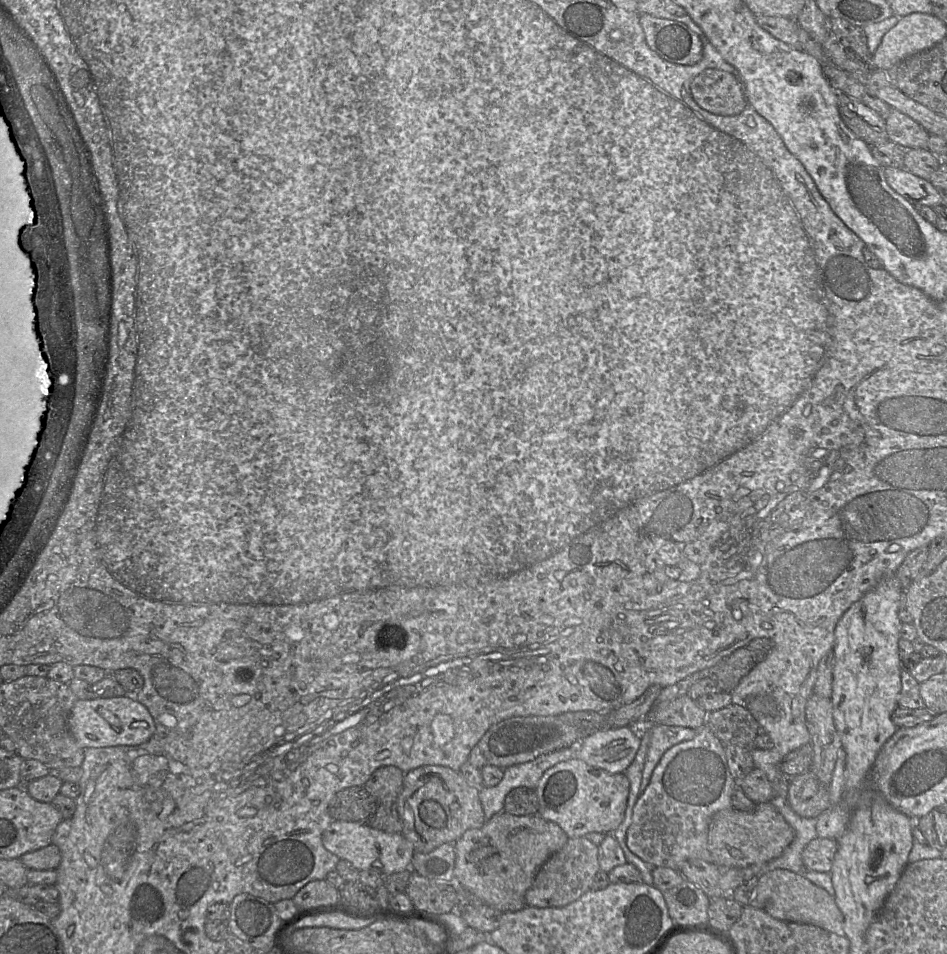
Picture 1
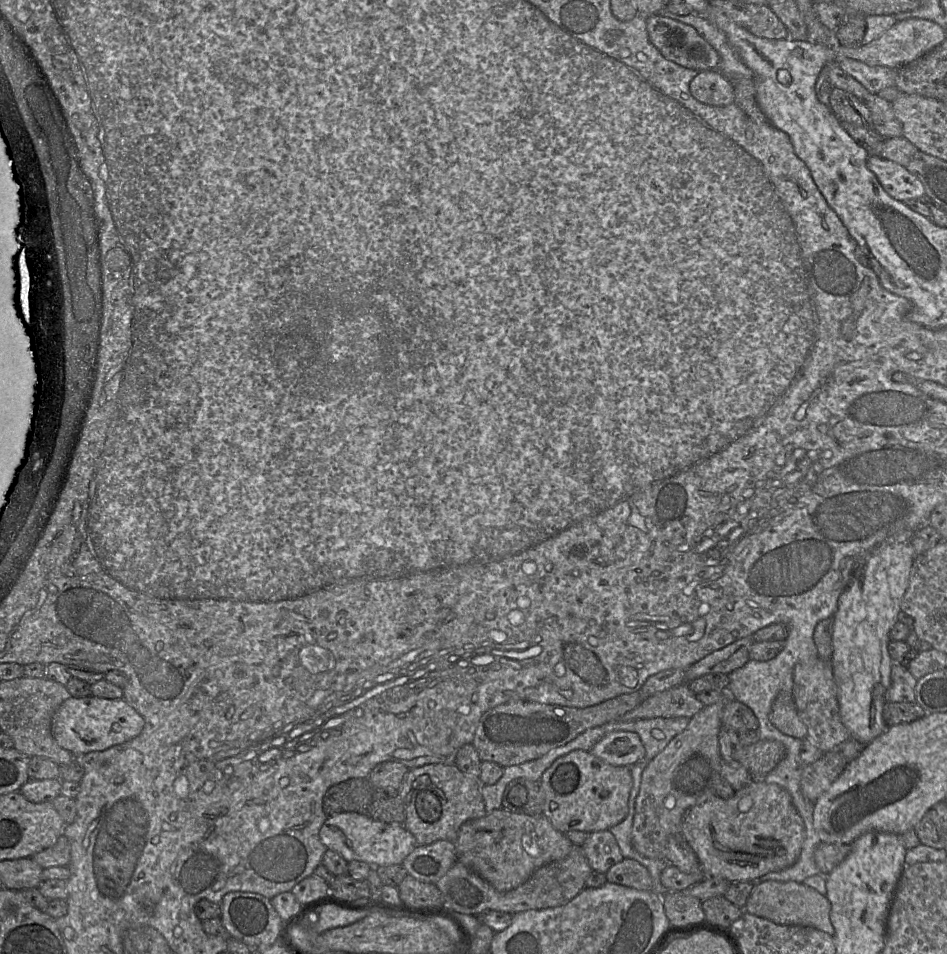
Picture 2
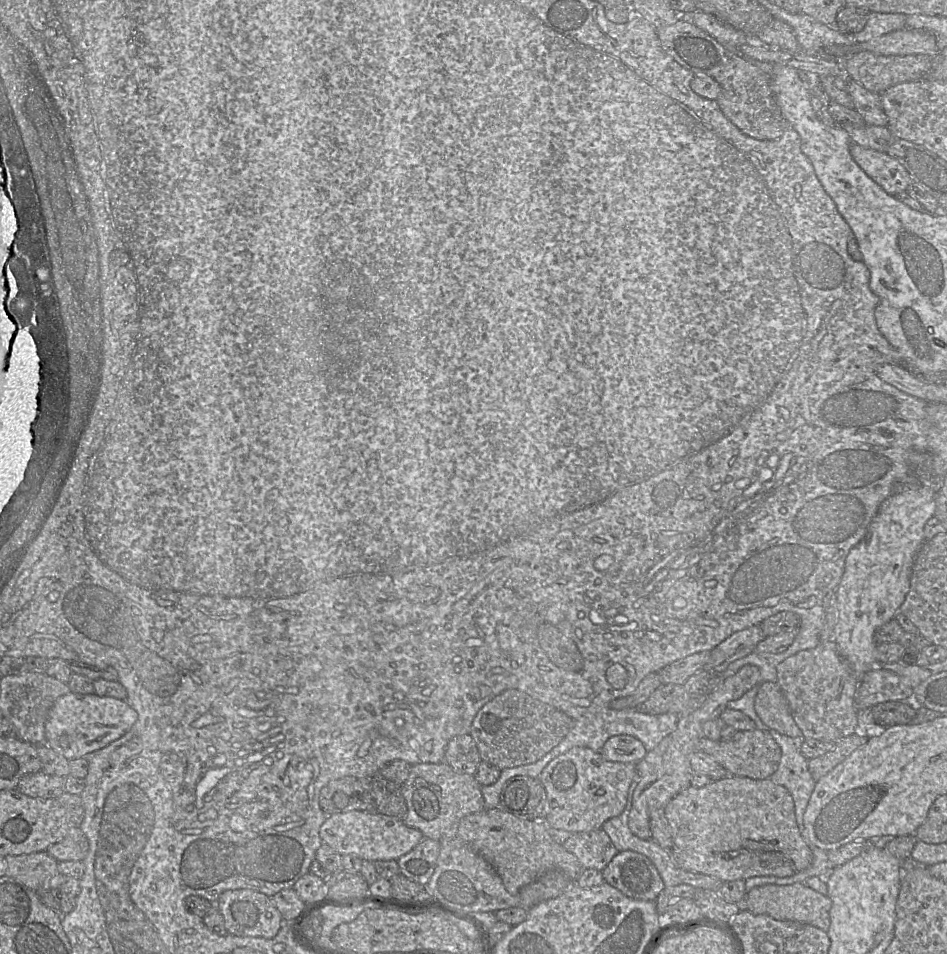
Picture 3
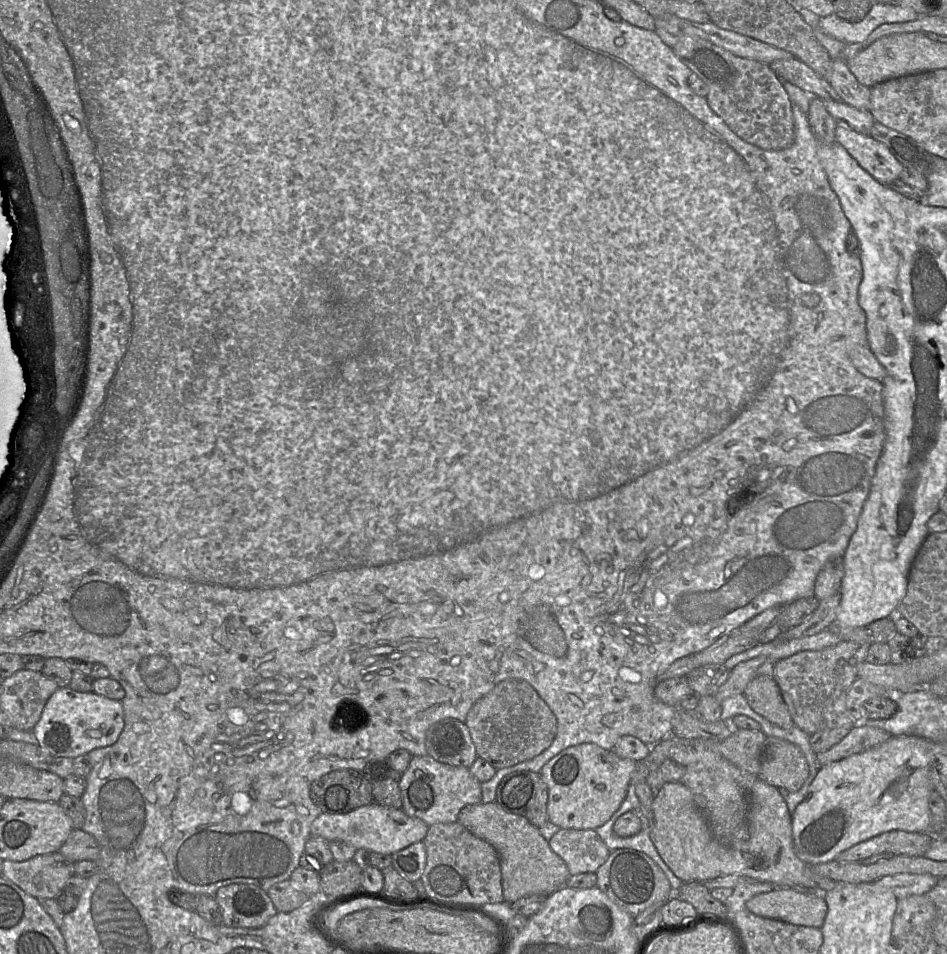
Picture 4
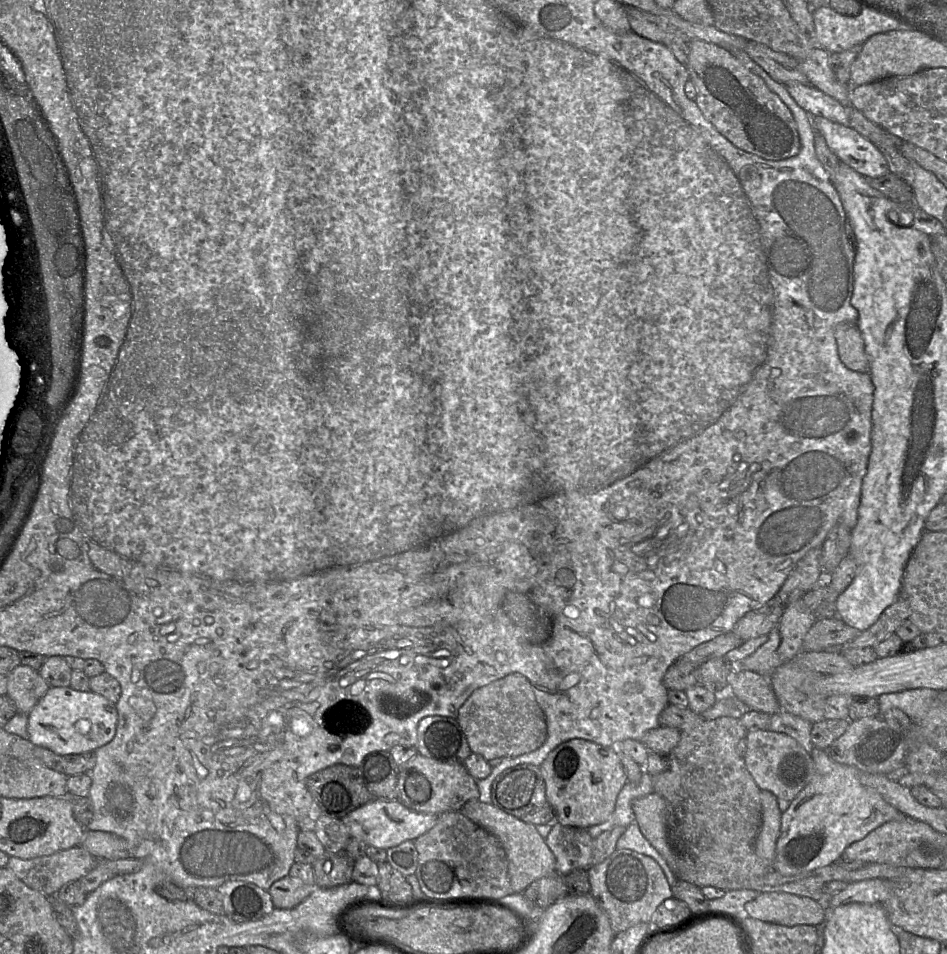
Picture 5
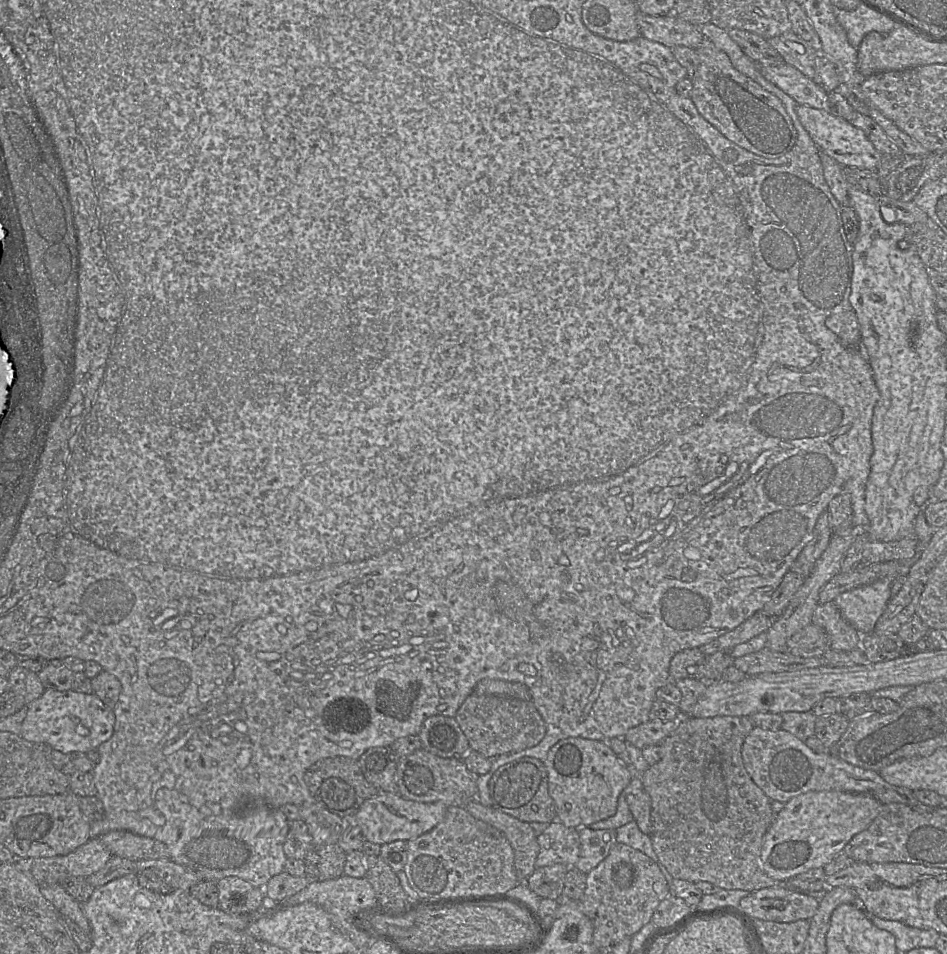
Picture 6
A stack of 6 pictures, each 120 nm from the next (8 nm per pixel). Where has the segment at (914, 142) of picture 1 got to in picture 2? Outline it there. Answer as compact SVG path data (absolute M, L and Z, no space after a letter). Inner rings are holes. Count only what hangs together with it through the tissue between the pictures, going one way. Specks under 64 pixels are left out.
M874 94L863 102L871 114L872 129L883 138L902 137L902 125L895 117L892 104Z

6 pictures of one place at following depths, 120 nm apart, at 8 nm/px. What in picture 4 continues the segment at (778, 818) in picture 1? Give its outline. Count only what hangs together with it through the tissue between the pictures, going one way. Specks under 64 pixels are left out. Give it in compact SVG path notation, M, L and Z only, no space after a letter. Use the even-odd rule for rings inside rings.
M758 779L749 791L747 812L748 838L731 844L721 843L711 832L705 813L698 807L693 793L681 782L664 783L655 792L651 806L650 838L659 855L673 873L683 882L704 882L718 876L738 874L769 882L777 887L833 889L837 882L814 872L814 867L801 860L795 852L792 819L787 803L777 787Z

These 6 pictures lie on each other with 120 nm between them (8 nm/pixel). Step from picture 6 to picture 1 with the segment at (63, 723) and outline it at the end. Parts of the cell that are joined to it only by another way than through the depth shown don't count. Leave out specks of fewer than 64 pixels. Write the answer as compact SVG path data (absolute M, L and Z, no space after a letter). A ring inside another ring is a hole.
M132 695L78 699L68 717L68 729L82 748L139 745L155 733L155 722L148 709Z

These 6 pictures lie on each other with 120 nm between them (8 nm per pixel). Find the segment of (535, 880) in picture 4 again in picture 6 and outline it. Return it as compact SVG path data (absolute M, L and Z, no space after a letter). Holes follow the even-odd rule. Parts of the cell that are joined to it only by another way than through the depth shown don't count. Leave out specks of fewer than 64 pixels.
M471 800L463 806L475 818L501 831L509 840L515 854L515 870L520 882L536 869L540 851L538 838L530 823L521 821L509 814L486 807L478 800Z

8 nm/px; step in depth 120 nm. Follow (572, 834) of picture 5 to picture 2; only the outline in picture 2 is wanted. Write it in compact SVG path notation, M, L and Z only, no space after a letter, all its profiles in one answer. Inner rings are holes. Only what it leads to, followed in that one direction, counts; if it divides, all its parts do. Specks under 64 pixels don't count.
M610 830L590 833L581 848L591 869L604 874L611 866L624 859Z

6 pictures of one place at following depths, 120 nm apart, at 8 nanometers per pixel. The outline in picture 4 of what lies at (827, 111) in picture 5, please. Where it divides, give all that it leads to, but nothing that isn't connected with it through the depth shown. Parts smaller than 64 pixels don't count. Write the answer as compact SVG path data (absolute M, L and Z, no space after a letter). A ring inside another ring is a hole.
M823 100L824 106L838 125L869 135L875 119L869 111L858 110L843 101Z

